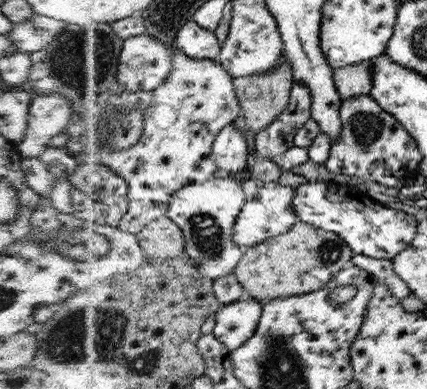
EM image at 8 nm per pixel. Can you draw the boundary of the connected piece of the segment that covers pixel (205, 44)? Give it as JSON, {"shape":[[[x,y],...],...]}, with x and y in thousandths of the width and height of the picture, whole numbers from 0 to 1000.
{"shape":[[[457,51],[440,59],[417,90],[417,123],[431,129],[452,152],[515,152],[522,116],[504,82],[489,80]]]}

